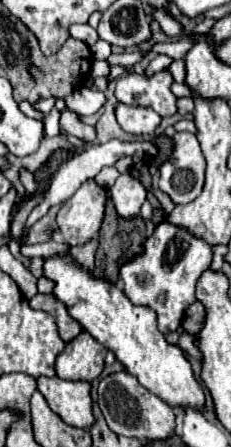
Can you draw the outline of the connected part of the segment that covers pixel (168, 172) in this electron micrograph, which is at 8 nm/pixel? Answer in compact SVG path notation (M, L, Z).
M177 132L173 140L175 140L173 154L159 170L161 172L159 188L175 204L189 204L203 190L205 158L195 134Z

